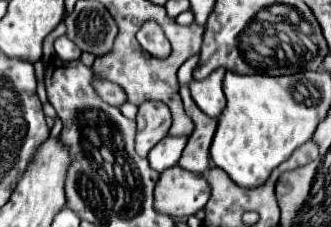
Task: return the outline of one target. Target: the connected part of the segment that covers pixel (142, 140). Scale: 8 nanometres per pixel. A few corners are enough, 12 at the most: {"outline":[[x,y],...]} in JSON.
{"outline":[[143,102],[137,112],[137,154],[169,134],[163,102]]}

